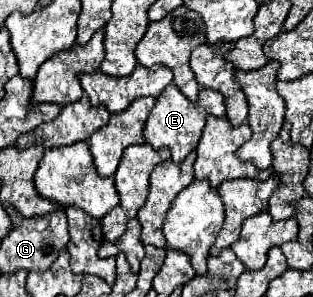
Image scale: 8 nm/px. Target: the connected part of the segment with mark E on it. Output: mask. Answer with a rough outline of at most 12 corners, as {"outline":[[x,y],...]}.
{"outline":[[173,84],[145,124],[153,148],[175,164],[195,150],[209,114],[223,118],[223,96],[201,90],[189,102]]}

